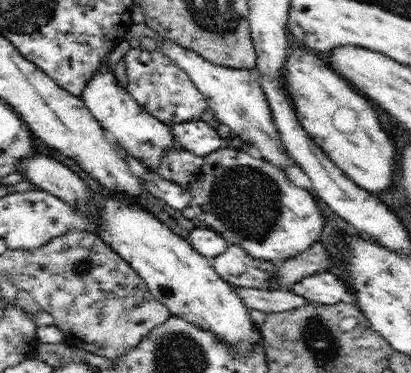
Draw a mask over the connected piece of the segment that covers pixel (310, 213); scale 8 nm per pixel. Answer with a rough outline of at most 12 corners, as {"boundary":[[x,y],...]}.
{"boundary":[[234,148],[148,169],[195,222],[278,266],[317,242],[313,192]]}

